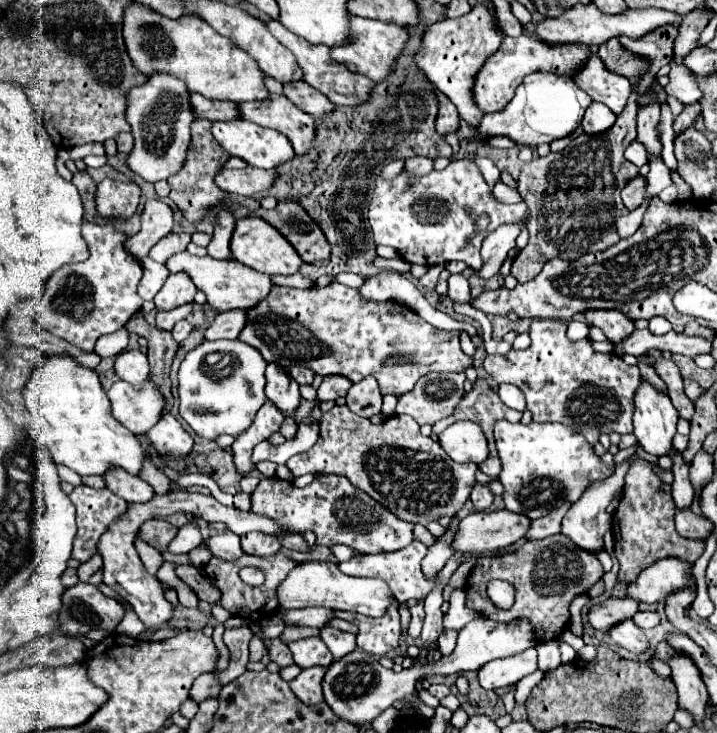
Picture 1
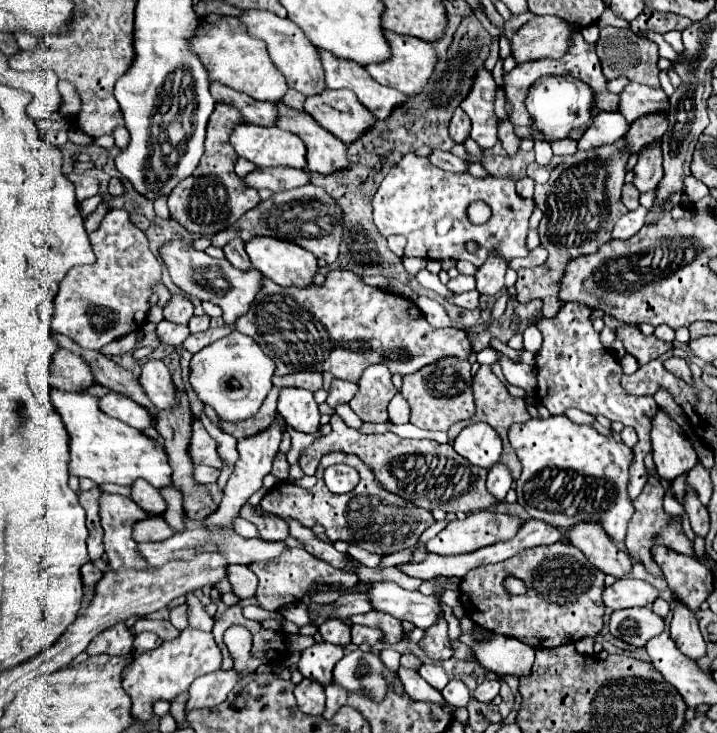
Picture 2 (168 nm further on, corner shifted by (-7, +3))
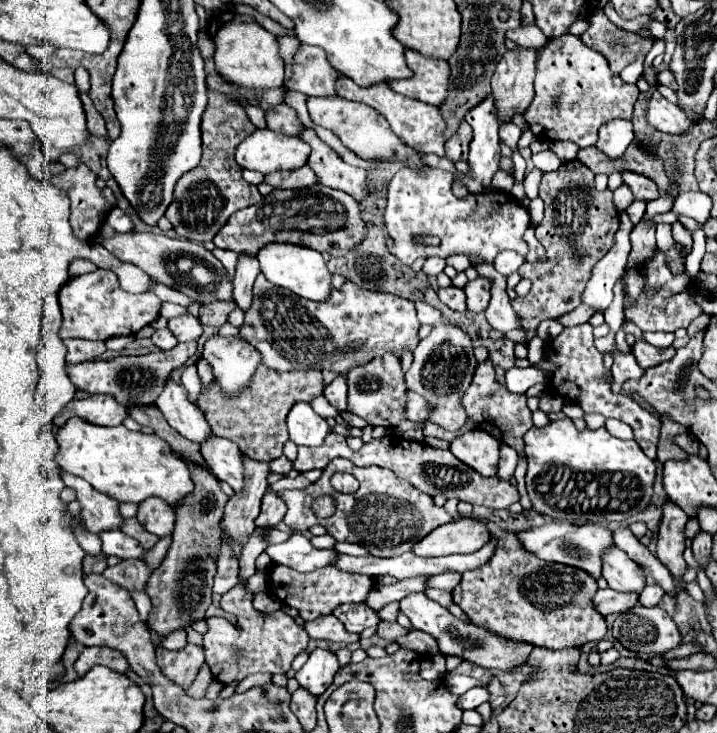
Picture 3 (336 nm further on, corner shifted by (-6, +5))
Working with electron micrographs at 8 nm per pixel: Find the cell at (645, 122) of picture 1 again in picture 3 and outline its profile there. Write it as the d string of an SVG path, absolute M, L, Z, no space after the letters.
M626 170L626 172L622 172L622 178L624 178L624 184L628 184L632 188L636 200L652 200L658 196L658 186L648 176Z

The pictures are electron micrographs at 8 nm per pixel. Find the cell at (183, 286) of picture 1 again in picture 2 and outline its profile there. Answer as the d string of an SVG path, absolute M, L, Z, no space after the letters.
M181 294L181 296L173 296L171 302L167 304L167 308L163 310L165 320L173 322L173 324L189 324L189 320L193 318L193 304Z

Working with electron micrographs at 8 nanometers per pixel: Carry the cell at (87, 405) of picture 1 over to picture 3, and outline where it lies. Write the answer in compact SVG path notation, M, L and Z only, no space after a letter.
M70 418L64 426L58 428L56 440L60 444L58 464L64 472L84 478L96 490L106 492L118 502L138 504L150 496L150 500L138 504L136 518L148 532L154 532L160 538L172 534L174 508L170 506L182 502L182 498L194 488L194 484L184 460L180 460L162 438L158 438L156 434L148 436L144 432L132 432L126 426L102 428L86 424L86 420Z

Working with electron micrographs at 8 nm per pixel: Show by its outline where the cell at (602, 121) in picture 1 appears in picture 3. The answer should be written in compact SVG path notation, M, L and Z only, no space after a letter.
M610 120L610 124L602 124L594 146L604 154L608 154L610 158L618 158L624 154L624 150L632 140L634 130L630 120Z

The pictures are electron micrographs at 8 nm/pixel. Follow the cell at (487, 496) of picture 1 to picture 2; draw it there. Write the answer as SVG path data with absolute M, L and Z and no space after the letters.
M497 462L497 464L495 464L491 470L489 470L487 488L489 488L489 490L495 494L495 498L505 500L505 496L507 496L507 492L509 492L509 488L511 488L511 484L513 484L511 470L509 470L505 464Z

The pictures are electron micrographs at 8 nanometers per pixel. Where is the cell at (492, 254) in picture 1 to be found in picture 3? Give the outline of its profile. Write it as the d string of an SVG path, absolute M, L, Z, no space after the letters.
M478 276L476 280L466 284L464 292L468 296L468 308L472 312L486 310L488 302L490 302L490 288L492 288L492 280L486 276Z

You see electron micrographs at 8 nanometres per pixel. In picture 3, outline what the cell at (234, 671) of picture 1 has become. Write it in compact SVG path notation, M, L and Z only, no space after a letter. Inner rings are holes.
M238 582L230 592L226 592L220 600L220 608L226 616L212 616L208 618L208 632L204 634L204 650L208 666L214 678L222 684L240 682L248 674L254 672L268 672L268 674L286 674L298 656L308 644L308 634L302 626L294 622L284 610L276 610L272 614L260 614L252 608L252 594L246 592L244 584ZM232 646L244 648L246 662L236 662L232 658Z

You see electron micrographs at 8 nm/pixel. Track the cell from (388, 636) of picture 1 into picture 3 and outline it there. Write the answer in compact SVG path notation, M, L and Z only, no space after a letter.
M342 604L334 610L334 616L346 626L348 632L356 632L356 634L380 622L378 612L374 612L366 604Z

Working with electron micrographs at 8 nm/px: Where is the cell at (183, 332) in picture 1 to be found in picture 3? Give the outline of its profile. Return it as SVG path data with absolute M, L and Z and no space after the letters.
M220 300L210 302L210 304L202 304L200 316L198 316L200 318L200 324L202 326L216 326L216 328L220 328L226 322L228 312L234 306L236 306L234 302L220 302Z

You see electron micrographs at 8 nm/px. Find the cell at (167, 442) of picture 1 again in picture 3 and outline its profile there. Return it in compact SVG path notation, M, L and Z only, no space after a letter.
M210 434L210 440L200 444L200 452L218 480L228 482L236 492L242 488L242 456L232 440Z

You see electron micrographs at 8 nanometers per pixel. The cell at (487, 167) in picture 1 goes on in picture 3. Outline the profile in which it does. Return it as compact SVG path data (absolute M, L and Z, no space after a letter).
M338 76L338 84L336 84L336 94L346 98L346 100L356 100L356 102L364 102L370 108L374 108L378 114L382 114L392 132L402 138L408 146L412 146L414 150L422 152L422 154L438 154L444 156L444 142L442 142L442 128L446 128L438 108L430 106L430 104L422 104L420 100L402 96L394 90L390 90L386 84L372 84L370 88L362 88L358 84L354 84L354 80L350 80L348 76Z

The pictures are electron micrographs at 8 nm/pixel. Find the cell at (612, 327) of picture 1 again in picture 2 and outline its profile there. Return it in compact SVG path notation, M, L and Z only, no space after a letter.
M621 326L617 330L617 336L625 344L625 350L635 356L639 364L647 364L673 348L673 344L663 342L655 336L643 336L637 326Z

